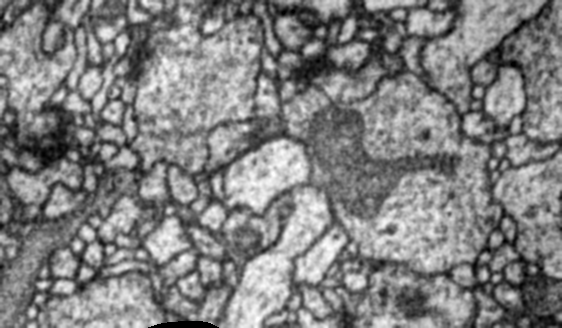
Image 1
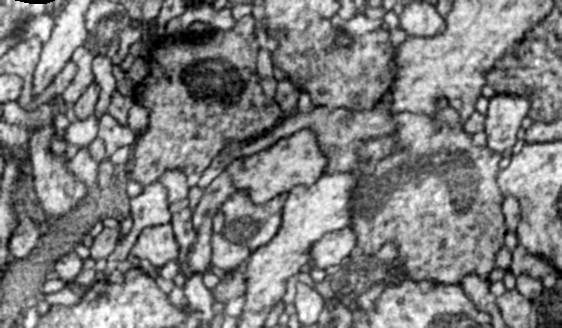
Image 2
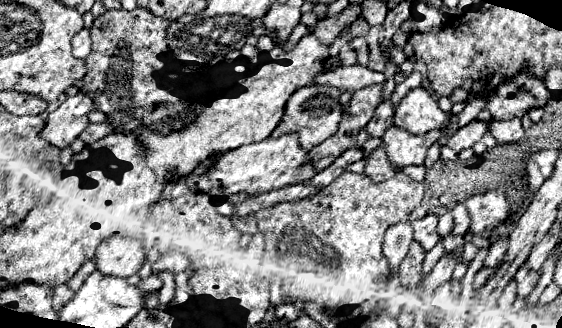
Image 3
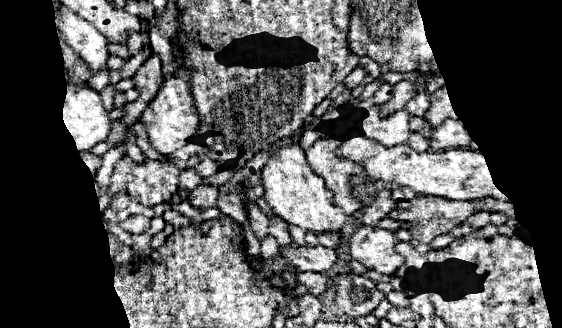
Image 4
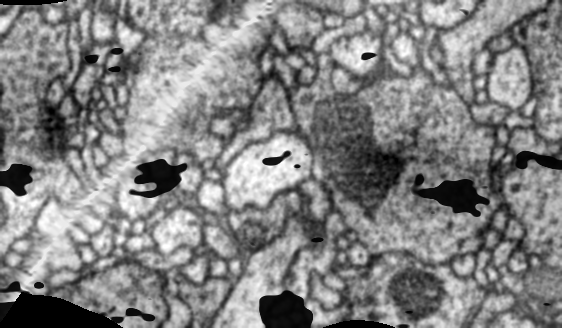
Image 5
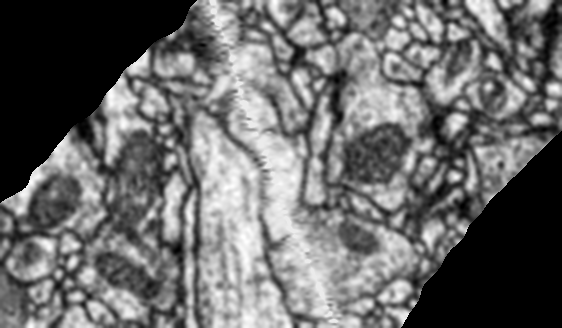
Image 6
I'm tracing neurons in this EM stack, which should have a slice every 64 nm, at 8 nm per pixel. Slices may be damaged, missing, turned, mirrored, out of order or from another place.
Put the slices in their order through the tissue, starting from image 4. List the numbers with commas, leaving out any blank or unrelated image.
4, 5, 1, 2, 3, 6

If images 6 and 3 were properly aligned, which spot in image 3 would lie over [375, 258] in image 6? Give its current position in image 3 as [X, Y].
[233, 288]

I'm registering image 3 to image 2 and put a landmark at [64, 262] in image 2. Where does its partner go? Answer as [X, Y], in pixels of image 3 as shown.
[512, 137]

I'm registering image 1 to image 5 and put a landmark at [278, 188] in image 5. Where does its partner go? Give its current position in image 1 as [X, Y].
[271, 196]

